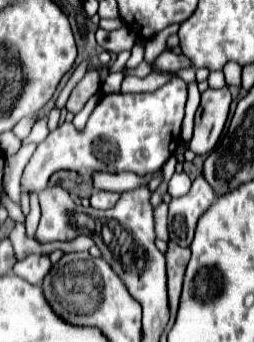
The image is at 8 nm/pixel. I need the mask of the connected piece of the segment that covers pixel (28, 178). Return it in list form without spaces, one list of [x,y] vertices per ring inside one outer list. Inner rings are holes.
[[[181,78],[167,82],[165,86],[157,88],[155,92],[103,96],[101,102],[97,104],[97,108],[93,110],[93,114],[89,116],[83,132],[77,132],[77,128],[73,128],[73,124],[61,124],[37,146],[33,158],[29,160],[29,164],[23,172],[21,188],[25,192],[41,192],[47,186],[51,174],[59,172],[59,170],[75,170],[75,172],[123,172],[123,170],[127,170],[127,172],[135,172],[139,176],[161,170],[161,166],[179,146],[185,104],[187,104],[187,82],[183,82]]]

